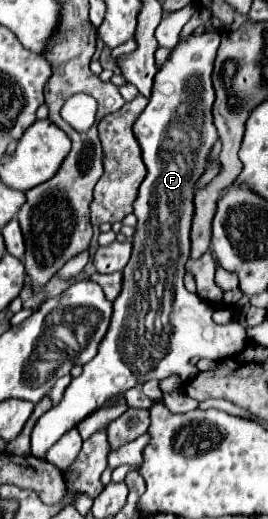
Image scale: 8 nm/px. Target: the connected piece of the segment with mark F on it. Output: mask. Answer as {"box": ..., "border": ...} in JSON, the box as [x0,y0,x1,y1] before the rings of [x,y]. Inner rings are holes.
{"box":[30,32,246,458],"border":[[[204,32],[200,36],[190,34],[188,40],[182,40],[172,50],[168,62],[162,64],[154,78],[154,88],[148,106],[140,114],[134,124],[136,140],[142,148],[142,158],[148,168],[148,174],[138,190],[138,198],[134,204],[134,214],[138,216],[138,226],[134,234],[134,250],[132,258],[122,270],[124,288],[120,296],[114,300],[114,314],[108,334],[104,336],[98,354],[84,364],[84,370],[78,378],[72,378],[70,386],[64,392],[60,404],[52,406],[46,414],[40,416],[32,430],[32,446],[30,454],[36,458],[46,458],[46,452],[80,420],[84,420],[94,410],[102,408],[110,396],[124,394],[126,390],[140,386],[148,380],[162,380],[170,374],[178,374],[182,382],[196,376],[196,366],[190,364],[192,358],[210,358],[222,360],[240,352],[246,344],[246,330],[238,322],[230,322],[226,326],[216,324],[212,320],[212,306],[206,304],[198,294],[192,294],[184,288],[184,264],[190,256],[190,222],[192,222],[192,198],[194,184],[204,172],[206,156],[212,150],[218,134],[212,124],[212,104],[214,104],[214,88],[212,88],[212,64],[216,58],[216,48],[220,46],[218,32]]]}

